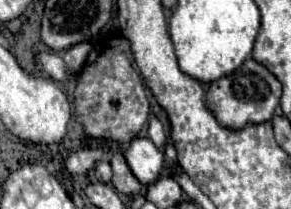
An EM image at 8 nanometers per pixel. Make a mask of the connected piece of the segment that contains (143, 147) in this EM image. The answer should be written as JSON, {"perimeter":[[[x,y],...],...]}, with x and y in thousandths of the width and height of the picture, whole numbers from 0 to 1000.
{"perimeter":[[[471,656],[450,675],[443,713],[430,722],[430,761],[457,837],[491,876],[512,885],[546,856],[560,799],[567,799],[567,751],[546,703],[512,656]]]}

